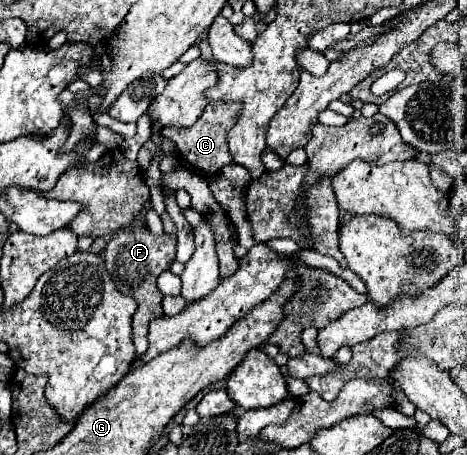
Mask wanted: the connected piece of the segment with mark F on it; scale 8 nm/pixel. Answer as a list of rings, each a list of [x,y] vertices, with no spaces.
[[[139,226],[131,230],[121,230],[119,234],[115,234],[103,252],[107,272],[115,280],[117,288],[125,294],[131,294],[137,300],[139,308],[133,316],[133,338],[135,338],[137,354],[143,354],[147,350],[147,322],[163,314],[163,308],[161,308],[163,294],[157,288],[157,276],[163,270],[167,270],[175,260],[175,244],[177,244],[175,236],[163,234],[161,238],[155,238],[145,226]]]

